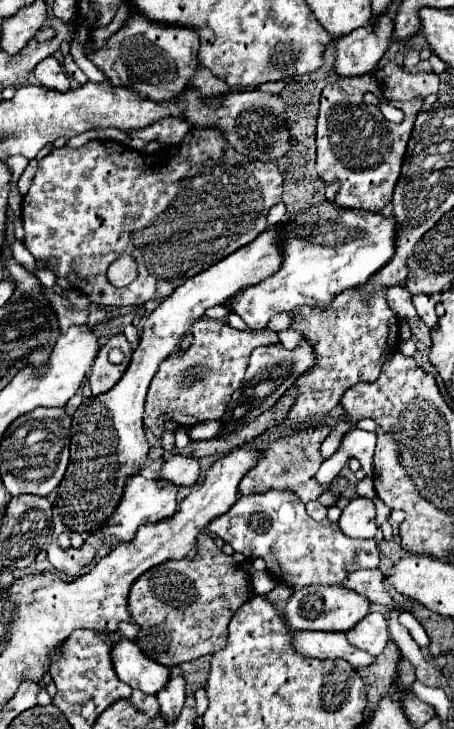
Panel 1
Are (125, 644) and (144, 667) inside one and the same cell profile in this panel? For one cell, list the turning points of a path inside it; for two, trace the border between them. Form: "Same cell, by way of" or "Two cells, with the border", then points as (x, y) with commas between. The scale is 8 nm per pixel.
Same cell, by way of (133, 658)

